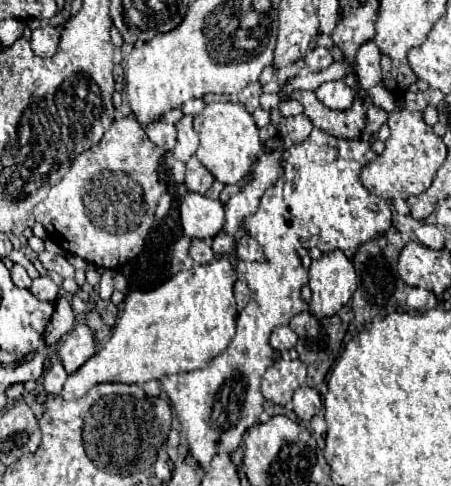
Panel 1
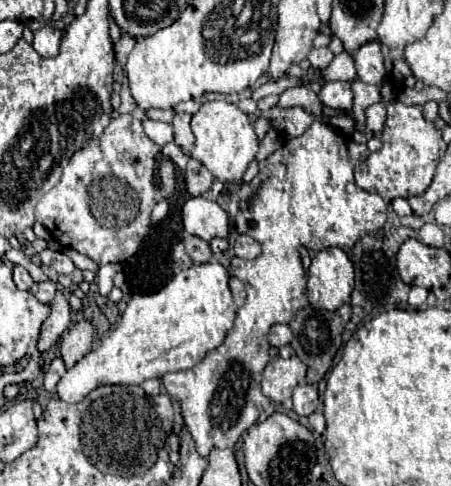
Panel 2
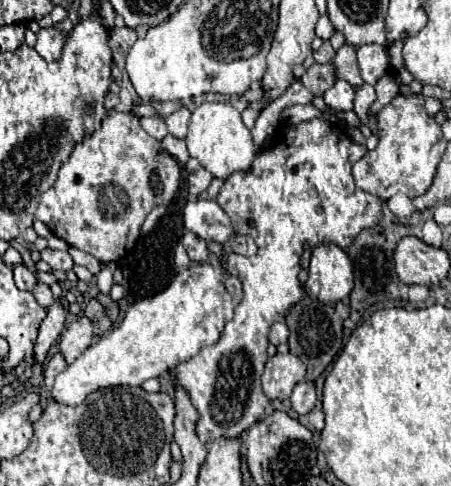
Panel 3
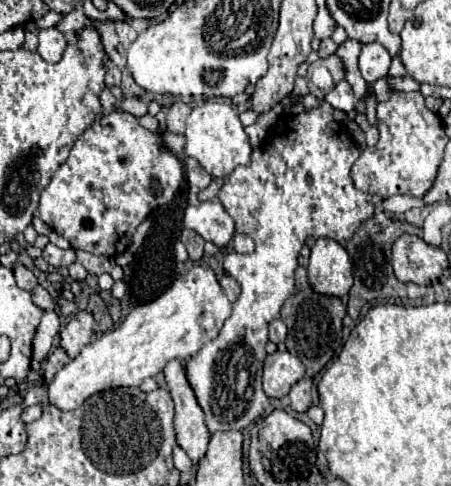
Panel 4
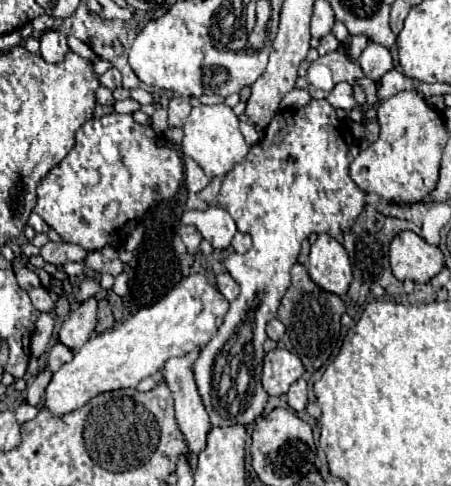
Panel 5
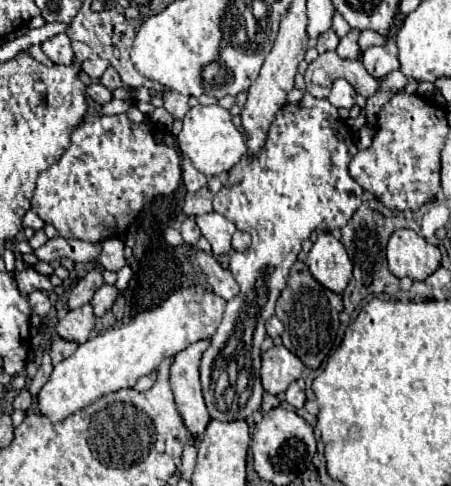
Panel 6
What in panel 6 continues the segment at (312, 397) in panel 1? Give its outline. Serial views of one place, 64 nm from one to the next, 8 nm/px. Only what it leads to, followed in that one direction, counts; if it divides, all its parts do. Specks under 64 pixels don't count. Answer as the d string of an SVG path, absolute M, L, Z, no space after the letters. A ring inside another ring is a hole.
M304 378L292 382L286 390L286 402L294 408L302 408L304 402L306 402L306 396L304 396Z

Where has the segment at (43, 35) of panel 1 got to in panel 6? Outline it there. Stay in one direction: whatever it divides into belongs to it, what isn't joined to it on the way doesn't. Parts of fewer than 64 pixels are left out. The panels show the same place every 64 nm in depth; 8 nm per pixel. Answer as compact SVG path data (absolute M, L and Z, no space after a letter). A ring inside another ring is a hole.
M58 34L58 36L50 38L48 42L42 44L42 50L54 64L66 64L68 66L68 64L74 64L74 60L76 60L70 38L66 34Z

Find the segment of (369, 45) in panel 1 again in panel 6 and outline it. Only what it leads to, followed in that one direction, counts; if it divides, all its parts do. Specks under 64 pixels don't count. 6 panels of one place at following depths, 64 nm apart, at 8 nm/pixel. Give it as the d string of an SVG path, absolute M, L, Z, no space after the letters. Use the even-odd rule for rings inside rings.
M372 46L364 50L362 64L374 78L384 78L388 72L398 68L398 58L392 56L384 46Z

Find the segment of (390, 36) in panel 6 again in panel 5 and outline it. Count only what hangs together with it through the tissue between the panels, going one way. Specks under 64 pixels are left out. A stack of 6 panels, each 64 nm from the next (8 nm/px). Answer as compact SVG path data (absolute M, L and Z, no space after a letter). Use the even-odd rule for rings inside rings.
M358 34L358 36L352 36L346 44L348 44L348 56L352 58L352 60L356 60L358 56L360 56L360 52L366 48L366 44L370 42L370 38L368 36L364 36L364 34Z

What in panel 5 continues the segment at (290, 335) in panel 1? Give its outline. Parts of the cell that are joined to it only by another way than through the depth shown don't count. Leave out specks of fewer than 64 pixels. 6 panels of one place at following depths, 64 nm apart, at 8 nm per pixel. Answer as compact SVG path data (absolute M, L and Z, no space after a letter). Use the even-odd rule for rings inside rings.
M272 318L272 320L268 322L268 336L270 336L272 340L280 340L280 338L284 336L284 332L286 332L286 328L284 328L284 324L282 324L278 318Z

